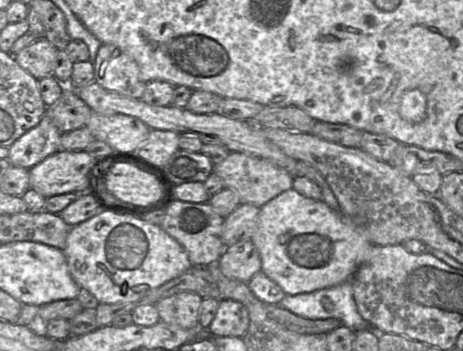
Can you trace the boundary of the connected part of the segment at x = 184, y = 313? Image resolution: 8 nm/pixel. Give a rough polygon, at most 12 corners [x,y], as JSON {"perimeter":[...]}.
{"perimeter":[[180,292],[155,306],[160,321],[198,328],[203,298]]}

